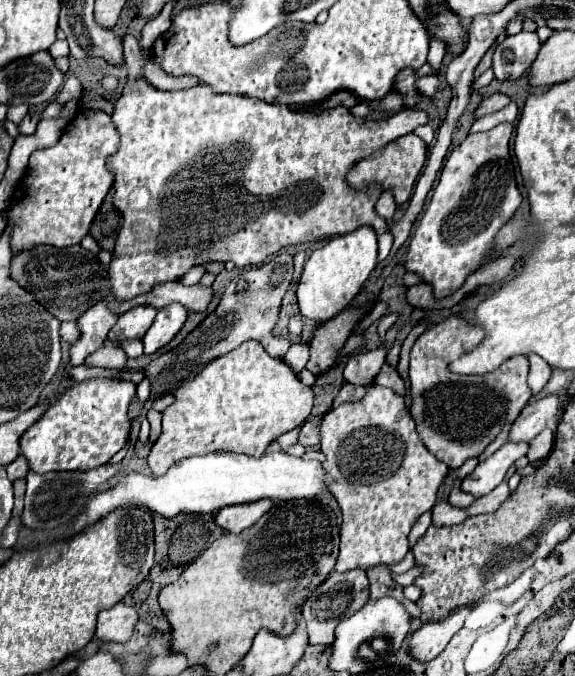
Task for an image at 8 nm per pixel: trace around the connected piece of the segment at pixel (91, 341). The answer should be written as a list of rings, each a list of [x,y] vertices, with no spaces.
[[[104,302],[96,304],[94,308],[88,308],[88,312],[78,318],[80,338],[70,348],[70,364],[82,364],[88,354],[100,348],[114,324],[116,314],[112,314]]]

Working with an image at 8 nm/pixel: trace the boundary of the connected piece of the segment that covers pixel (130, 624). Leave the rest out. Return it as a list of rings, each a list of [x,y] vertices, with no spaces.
[[[118,602],[114,608],[102,610],[98,614],[96,636],[102,642],[126,642],[134,632],[136,620],[136,610],[124,602]]]

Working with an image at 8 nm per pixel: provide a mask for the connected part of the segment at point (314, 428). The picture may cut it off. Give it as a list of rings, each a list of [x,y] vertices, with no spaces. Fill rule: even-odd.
[[[320,418],[304,422],[300,436],[298,436],[298,442],[302,446],[316,446],[320,442]]]

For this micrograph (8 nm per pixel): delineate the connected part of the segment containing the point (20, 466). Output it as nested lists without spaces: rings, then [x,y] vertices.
[[[20,454],[14,462],[10,462],[10,464],[6,466],[6,472],[8,472],[8,478],[10,478],[12,482],[18,480],[18,478],[24,478],[26,472],[28,472],[28,460]]]

